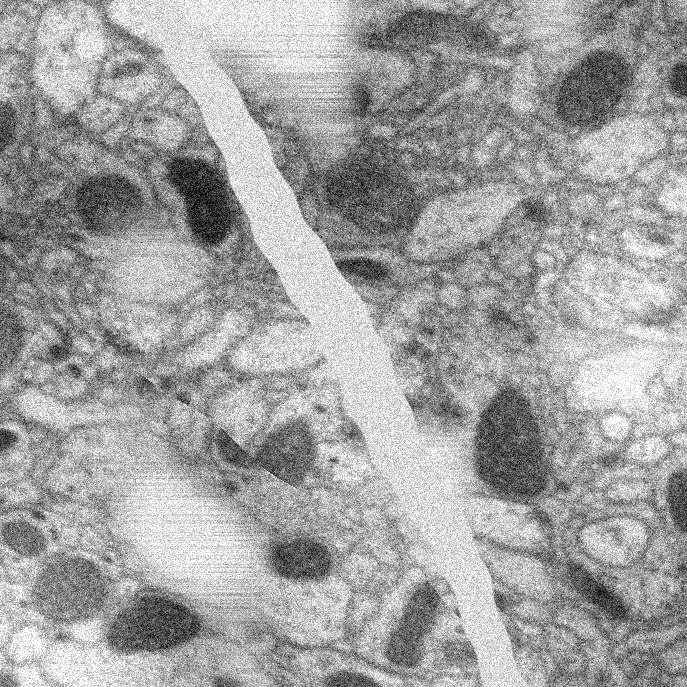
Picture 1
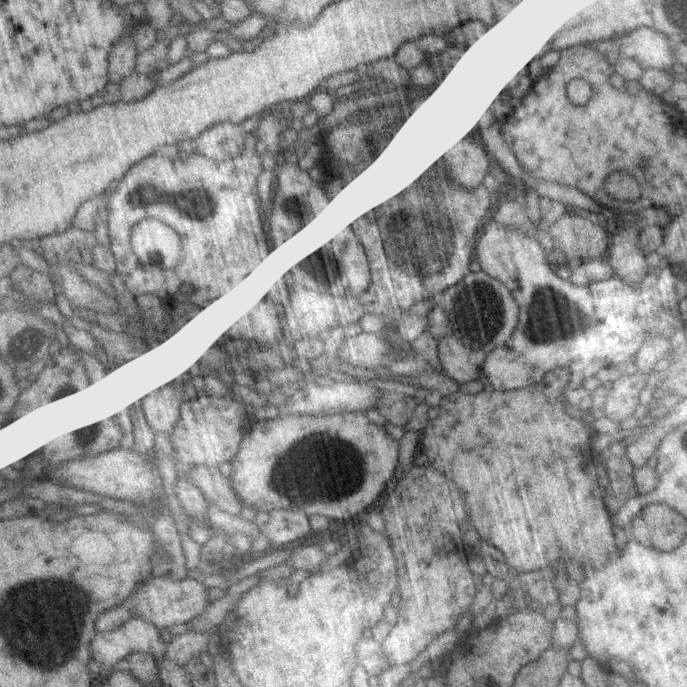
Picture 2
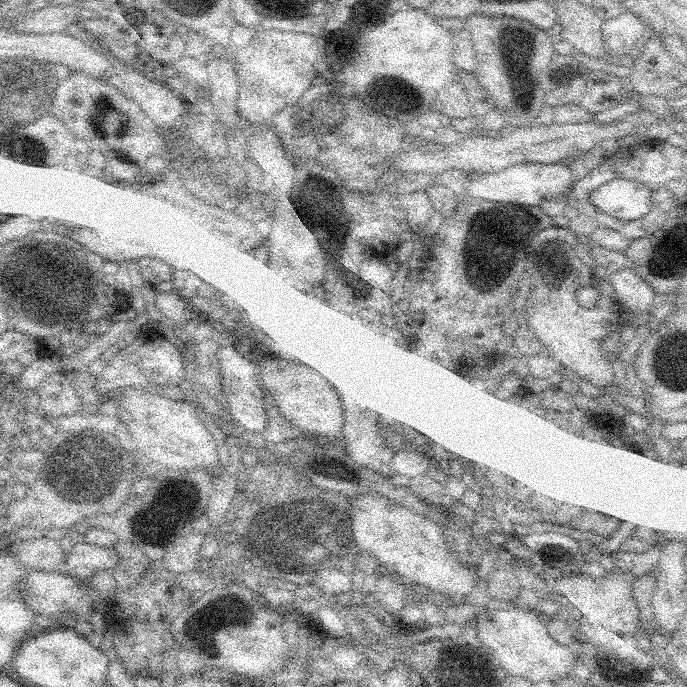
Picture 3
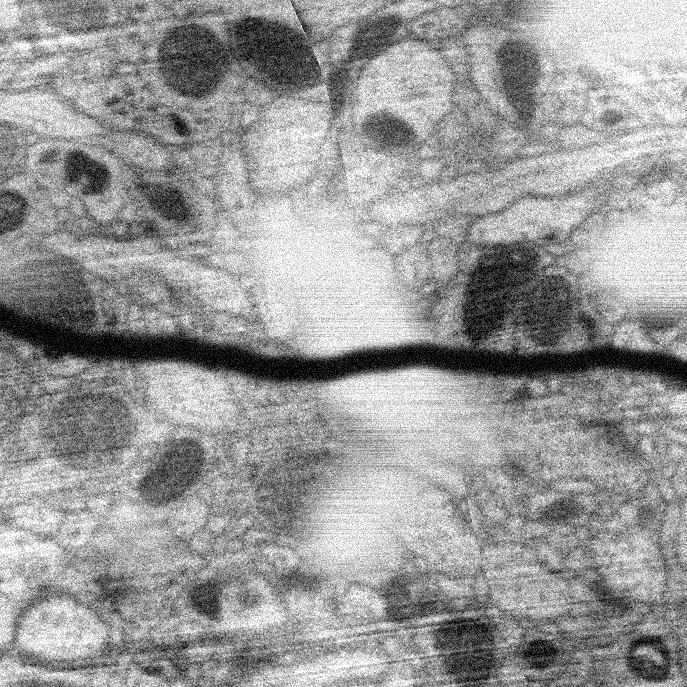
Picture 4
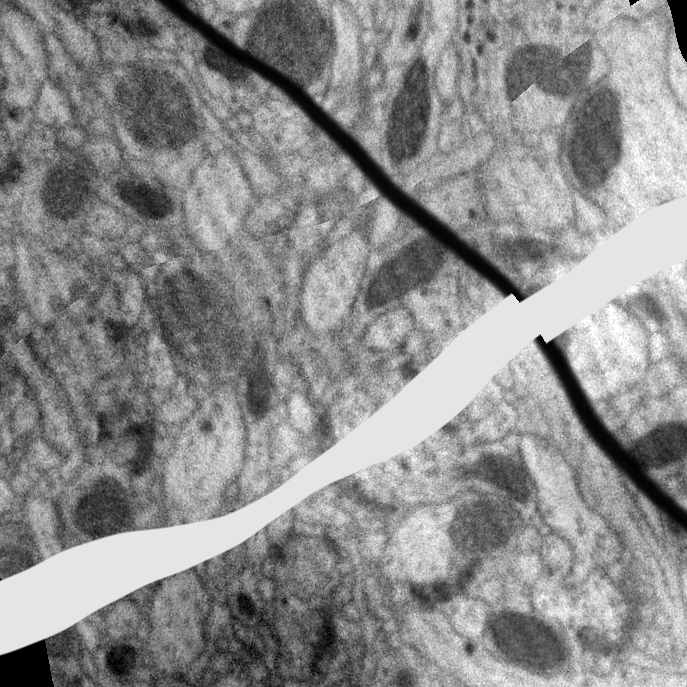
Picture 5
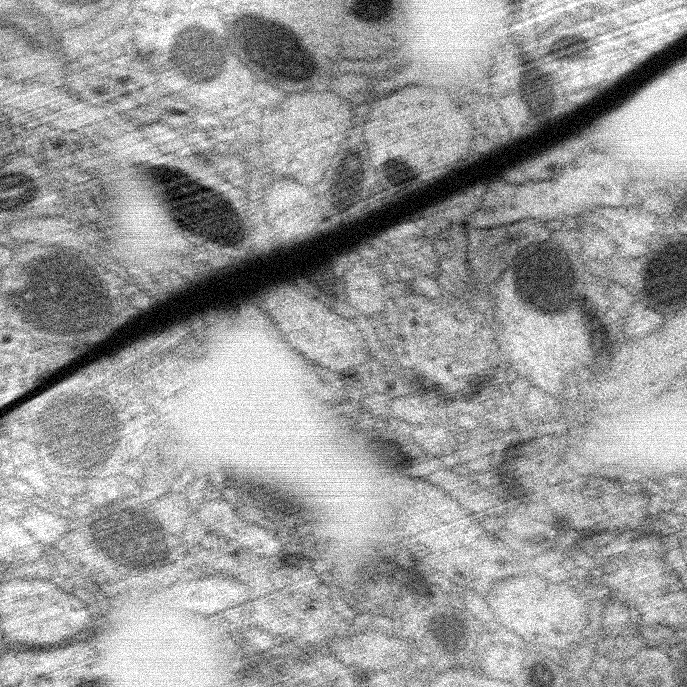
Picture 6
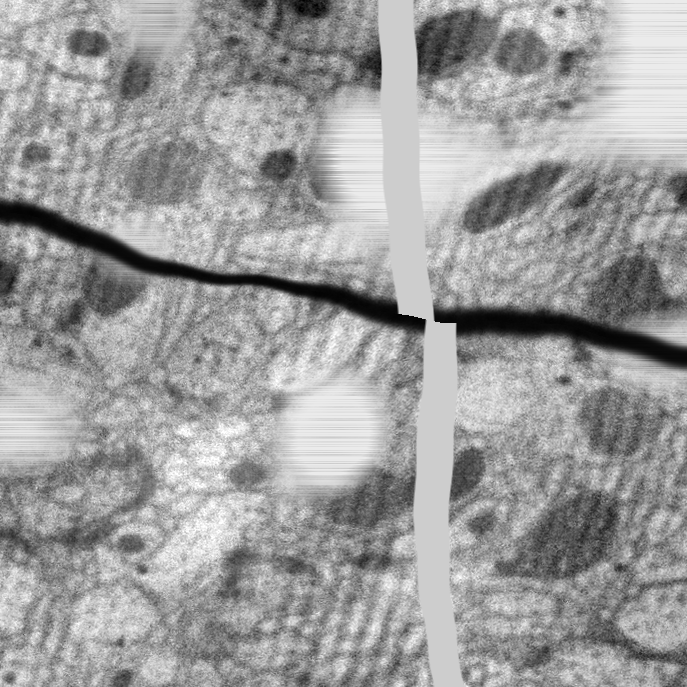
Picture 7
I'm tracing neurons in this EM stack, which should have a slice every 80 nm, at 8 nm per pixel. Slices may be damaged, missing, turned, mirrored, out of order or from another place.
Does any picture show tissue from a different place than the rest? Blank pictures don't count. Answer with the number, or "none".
2

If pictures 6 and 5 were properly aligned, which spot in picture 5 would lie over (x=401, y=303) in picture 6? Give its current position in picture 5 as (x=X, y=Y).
(x=391, y=365)

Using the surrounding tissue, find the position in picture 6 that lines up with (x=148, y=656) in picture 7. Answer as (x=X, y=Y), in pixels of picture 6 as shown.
(x=513, y=653)

